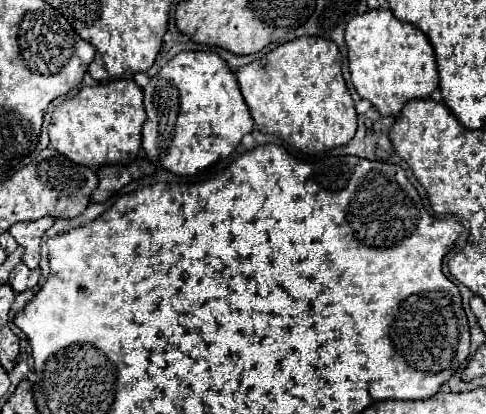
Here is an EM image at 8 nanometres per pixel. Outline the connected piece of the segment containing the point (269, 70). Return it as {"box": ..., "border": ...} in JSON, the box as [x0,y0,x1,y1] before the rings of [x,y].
{"box":[235,36,357,156],"border":[[[317,36],[295,38],[239,68],[235,76],[259,132],[273,134],[309,156],[345,146],[355,136],[357,112],[341,74],[335,42]]]}

